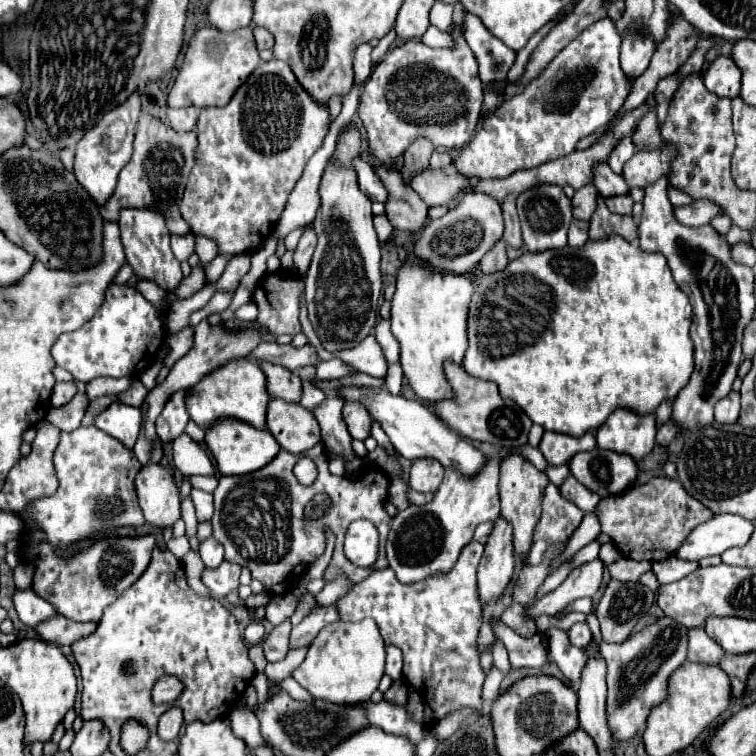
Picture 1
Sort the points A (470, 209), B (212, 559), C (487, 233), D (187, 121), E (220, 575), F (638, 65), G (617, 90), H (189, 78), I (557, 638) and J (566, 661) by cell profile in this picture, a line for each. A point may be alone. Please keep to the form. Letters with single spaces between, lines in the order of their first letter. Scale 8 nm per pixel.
A C
B
D
E
F
G
H
I J

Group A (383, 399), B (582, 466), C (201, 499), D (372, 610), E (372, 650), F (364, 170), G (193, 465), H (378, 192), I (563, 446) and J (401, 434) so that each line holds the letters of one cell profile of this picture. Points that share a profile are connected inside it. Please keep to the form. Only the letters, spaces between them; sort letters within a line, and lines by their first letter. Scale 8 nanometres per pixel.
A J
B
C
D
E
F H
G
I

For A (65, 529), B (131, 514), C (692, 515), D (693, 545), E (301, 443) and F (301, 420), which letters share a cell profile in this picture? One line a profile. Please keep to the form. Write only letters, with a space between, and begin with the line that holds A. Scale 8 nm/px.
A B
C
D
E F

